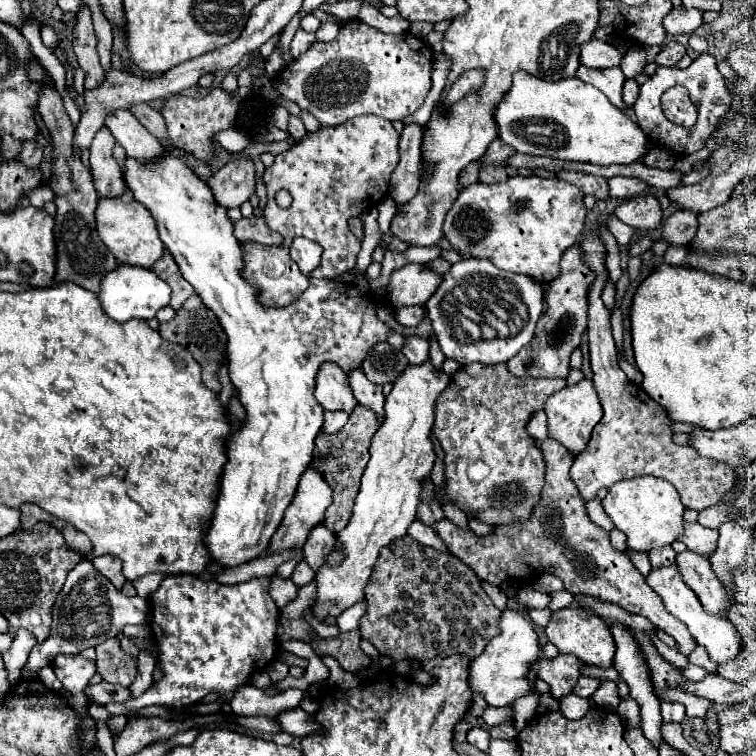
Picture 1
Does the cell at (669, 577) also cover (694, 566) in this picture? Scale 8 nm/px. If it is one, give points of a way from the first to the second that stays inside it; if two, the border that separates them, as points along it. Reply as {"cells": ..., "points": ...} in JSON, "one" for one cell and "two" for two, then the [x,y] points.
{"cells":"two","points":[[676,562],[683,576],[683,581],[695,592],[699,601],[701,601],[701,605],[703,605],[703,609],[709,615],[728,618]]}

